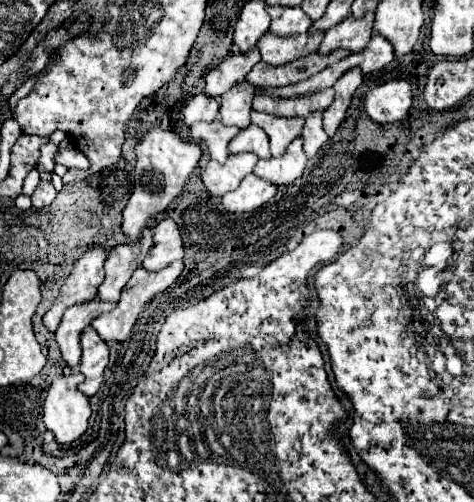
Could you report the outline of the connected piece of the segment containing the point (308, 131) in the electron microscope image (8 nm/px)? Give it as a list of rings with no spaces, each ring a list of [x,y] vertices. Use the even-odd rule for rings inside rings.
[[[310,113],[306,117],[304,129],[302,129],[302,137],[304,137],[304,151],[308,157],[314,157],[318,153],[318,149],[322,147],[322,143],[328,141],[326,131],[322,129],[322,115],[320,113]]]

